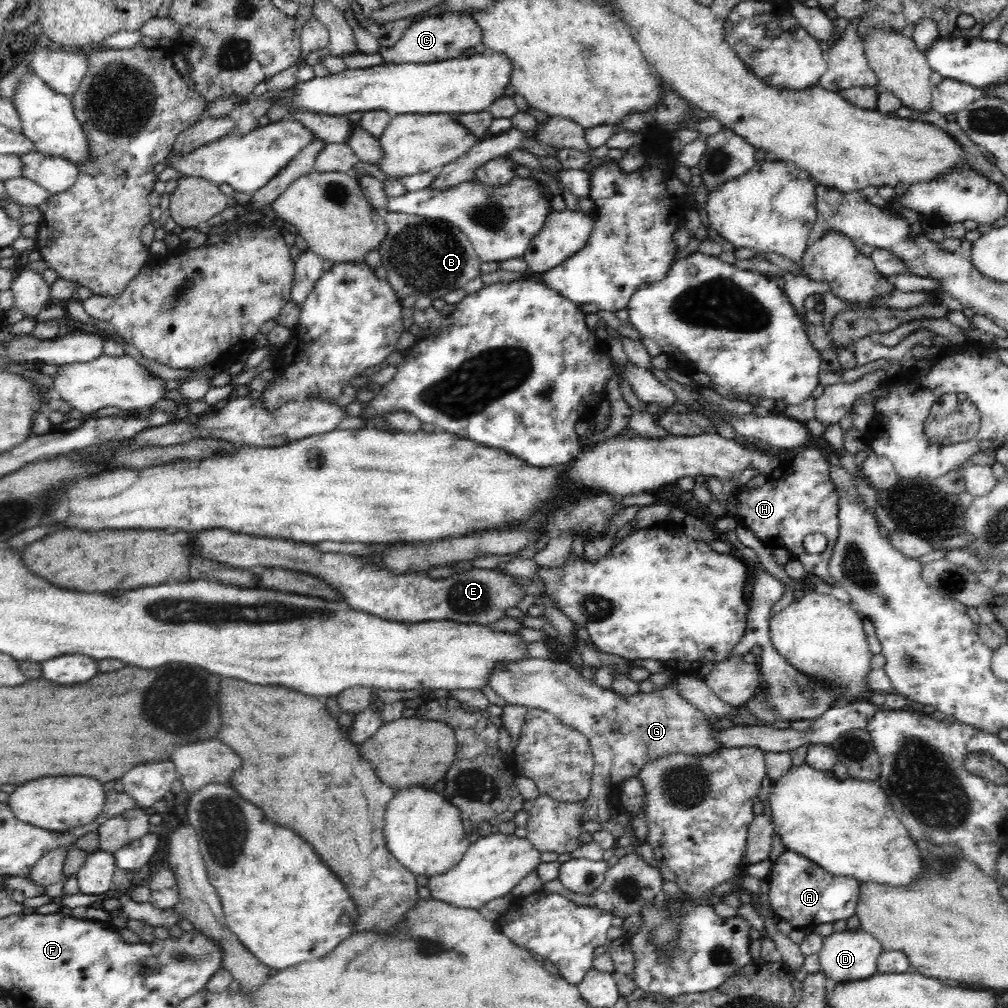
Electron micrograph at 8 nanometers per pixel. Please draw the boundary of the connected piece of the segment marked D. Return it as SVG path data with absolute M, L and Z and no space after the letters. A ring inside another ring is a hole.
M846 929L840 932L834 931L823 939L823 945L819 951L821 970L828 978L829 983L860 982L869 979L870 975L877 972L877 960L883 951L881 942L862 929Z

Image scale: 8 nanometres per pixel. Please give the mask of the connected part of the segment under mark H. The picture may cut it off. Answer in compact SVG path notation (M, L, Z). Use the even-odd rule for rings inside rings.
M804 448L802 452L798 452L791 459L777 463L776 470L772 469L770 480L765 482L762 488L748 488L744 492L738 492L734 496L732 506L734 503L738 504L740 522L748 530L752 530L768 548L791 550L794 559L802 563L807 574L814 574L820 580L824 580L830 585L836 585L838 582L830 576L829 561L839 535L838 495L835 494L834 483L830 483L830 471L826 472L826 460L828 457L826 453L822 454L822 450ZM808 534L823 534L827 538L826 548L820 554L810 554L804 549L804 538Z

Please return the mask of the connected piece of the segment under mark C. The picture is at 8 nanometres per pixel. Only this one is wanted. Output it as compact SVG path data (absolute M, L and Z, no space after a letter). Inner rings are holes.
M435 12L419 14L414 22L408 26L401 38L394 46L379 50L384 62L404 64L408 63L430 63L450 58L458 58L468 48L474 48L480 44L483 38L480 25L473 20L470 14L449 14L443 12L441 15Z

